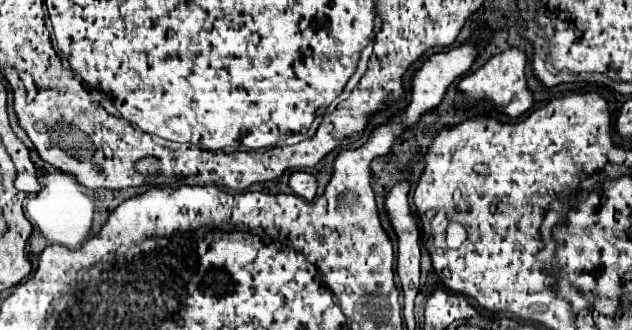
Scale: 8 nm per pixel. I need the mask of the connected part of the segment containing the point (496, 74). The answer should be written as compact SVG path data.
M509 47L507 51L491 57L483 67L479 67L475 73L463 77L457 85L457 89L463 93L463 97L457 97L457 105L471 105L479 99L489 99L495 103L495 107L509 117L519 117L533 105L533 91L527 87L527 77L525 77L525 67L527 67L527 53L519 47Z

